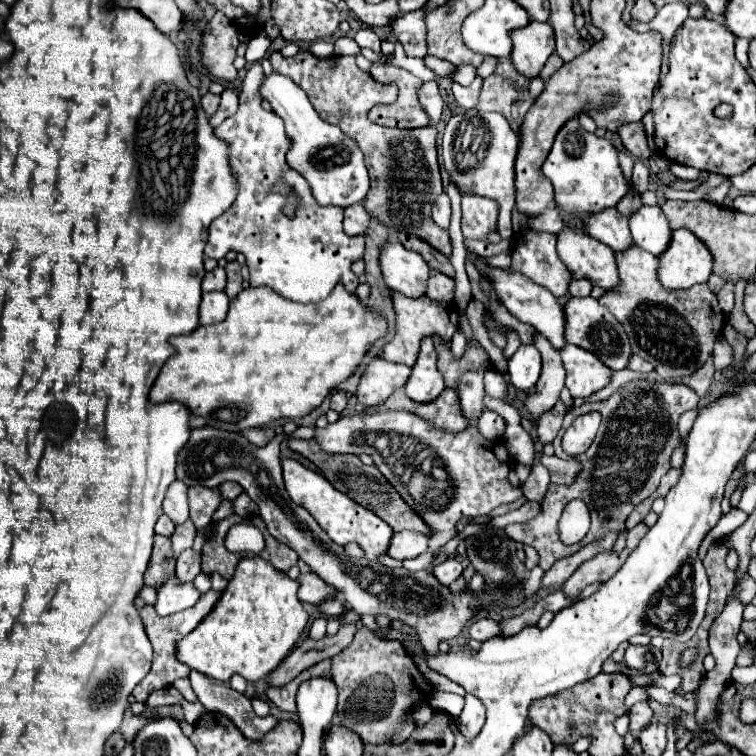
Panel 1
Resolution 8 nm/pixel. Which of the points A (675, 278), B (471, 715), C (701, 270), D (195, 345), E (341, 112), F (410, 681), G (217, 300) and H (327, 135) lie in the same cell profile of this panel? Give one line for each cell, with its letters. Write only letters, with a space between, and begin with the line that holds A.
A C
B
D
E
F
G
H

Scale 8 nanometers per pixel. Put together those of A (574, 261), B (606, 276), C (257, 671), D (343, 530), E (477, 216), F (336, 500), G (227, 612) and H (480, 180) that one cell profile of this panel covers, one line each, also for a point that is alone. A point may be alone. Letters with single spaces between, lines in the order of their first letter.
A B
C G
D F
E
H

